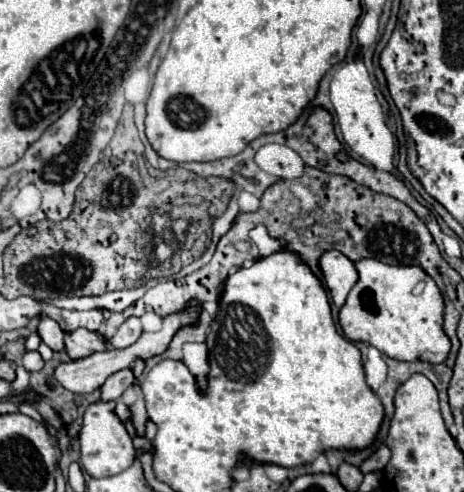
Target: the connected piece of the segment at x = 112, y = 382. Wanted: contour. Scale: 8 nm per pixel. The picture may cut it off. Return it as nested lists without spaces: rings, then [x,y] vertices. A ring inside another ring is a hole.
[[[122,369],[122,371],[112,373],[112,375],[106,379],[106,383],[100,387],[100,391],[102,391],[102,401],[114,401],[114,399],[118,399],[132,383],[134,383],[132,369]]]

